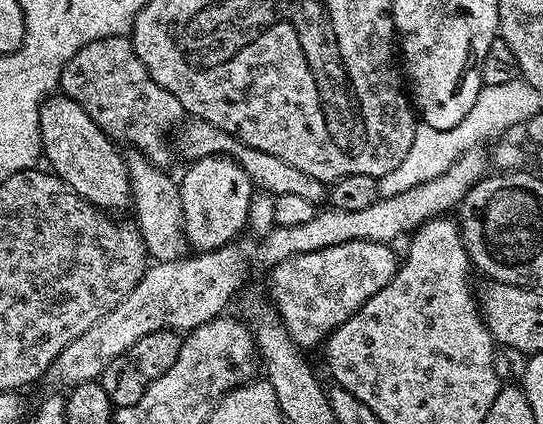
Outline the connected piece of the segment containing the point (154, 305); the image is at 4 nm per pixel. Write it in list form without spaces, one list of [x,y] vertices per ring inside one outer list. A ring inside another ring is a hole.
[[[480,147],[467,149],[445,173],[438,175],[438,179],[430,179],[418,187],[410,187],[410,191],[402,191],[393,197],[381,196],[370,207],[362,207],[362,211],[342,211],[341,209],[324,207],[316,212],[314,219],[310,219],[310,223],[298,223],[298,227],[276,225],[259,239],[252,239],[256,241],[246,241],[242,245],[240,245],[241,243],[229,243],[220,249],[209,249],[192,255],[196,257],[188,255],[179,261],[157,261],[149,264],[138,287],[134,287],[134,291],[130,291],[130,295],[126,295],[126,299],[122,299],[122,303],[118,303],[118,307],[114,307],[114,311],[110,311],[105,317],[98,319],[98,323],[94,323],[94,327],[90,327],[90,331],[82,331],[82,335],[78,335],[78,339],[74,339],[74,343],[70,343],[60,352],[58,359],[52,364],[50,377],[65,387],[97,380],[111,361],[118,359],[118,355],[122,355],[130,347],[134,347],[134,343],[138,343],[138,339],[142,339],[147,333],[163,329],[187,331],[196,329],[207,321],[213,321],[214,318],[221,316],[227,310],[224,308],[231,303],[232,296],[243,287],[244,276],[247,275],[251,265],[271,267],[291,257],[306,255],[310,251],[322,251],[326,247],[334,247],[338,243],[350,243],[351,241],[392,243],[395,242],[395,237],[400,237],[403,233],[405,235],[411,234],[432,217],[451,214],[459,206],[467,192],[485,176],[486,153],[483,153],[482,150],[483,148]]]

